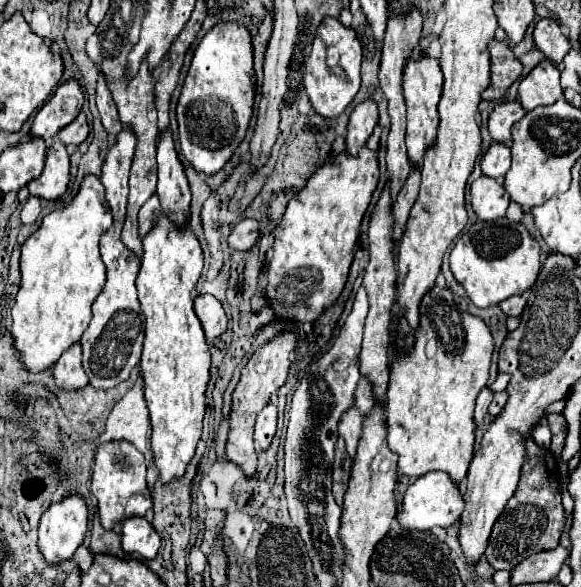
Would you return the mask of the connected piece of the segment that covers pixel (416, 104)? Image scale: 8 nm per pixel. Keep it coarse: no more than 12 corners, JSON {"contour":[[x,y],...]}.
{"contour":[[420,53],[404,67],[412,165],[436,139],[442,71]]}

